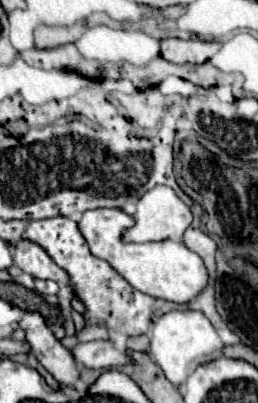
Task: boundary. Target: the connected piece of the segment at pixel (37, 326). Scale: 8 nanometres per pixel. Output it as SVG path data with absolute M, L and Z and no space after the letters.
M25 313L25 319L19 325L25 329L25 339L31 345L35 357L53 375L53 379L59 385L73 385L79 379L77 363L69 349L59 345L45 319L39 313Z

